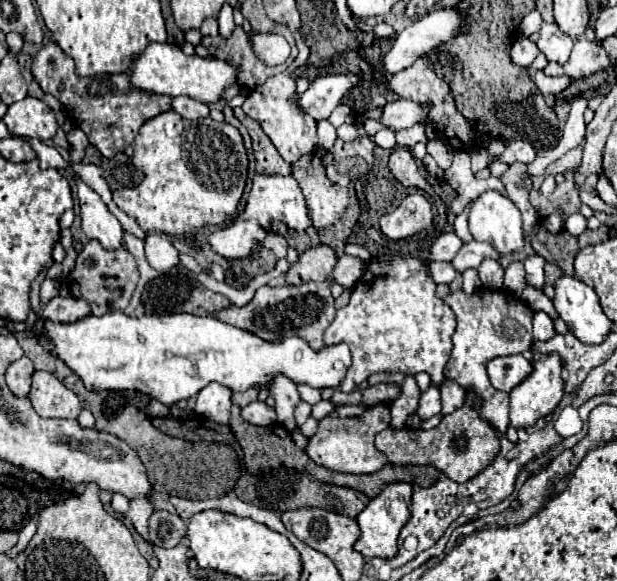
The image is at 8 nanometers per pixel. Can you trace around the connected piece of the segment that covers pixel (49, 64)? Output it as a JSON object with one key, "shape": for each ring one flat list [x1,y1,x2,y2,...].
{"shape":[[47,42,39,48,31,70,41,90,53,94,65,106,73,124,87,134,89,142,105,158,113,158,117,152,123,152,129,144,133,144,133,138,139,134,143,122,171,108,169,96,151,92,131,92,131,84,127,84,127,72,87,78,77,76,73,58,67,56,55,42]]}

